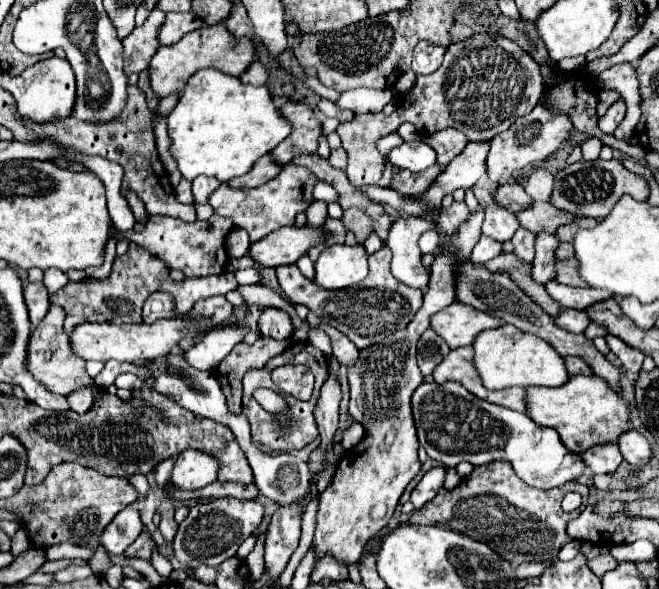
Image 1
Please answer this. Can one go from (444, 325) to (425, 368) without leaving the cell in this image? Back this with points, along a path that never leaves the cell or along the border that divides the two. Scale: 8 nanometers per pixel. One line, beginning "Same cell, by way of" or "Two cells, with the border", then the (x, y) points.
Two cells, with the border (430, 327), (434, 332), (438, 333), (440, 338), (444, 339), (444, 342), (451, 349)

